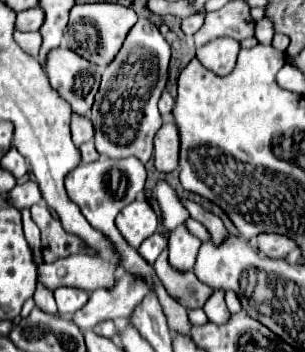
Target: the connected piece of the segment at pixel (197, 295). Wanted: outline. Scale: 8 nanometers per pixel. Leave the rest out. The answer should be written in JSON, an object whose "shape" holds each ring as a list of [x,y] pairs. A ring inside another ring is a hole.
{"shape":[[[163,251],[157,261],[153,263],[161,283],[165,285],[167,293],[179,301],[185,309],[201,309],[205,305],[205,301],[211,297],[213,289],[207,287],[205,283],[201,283],[191,271],[187,273],[179,273],[175,271],[169,263],[167,263],[167,251]]]}

